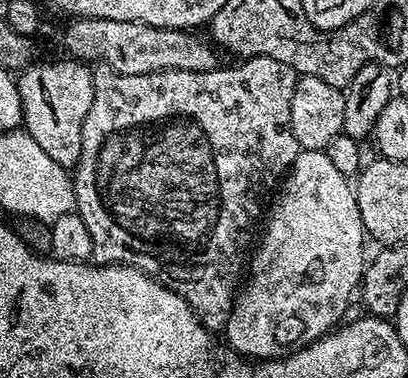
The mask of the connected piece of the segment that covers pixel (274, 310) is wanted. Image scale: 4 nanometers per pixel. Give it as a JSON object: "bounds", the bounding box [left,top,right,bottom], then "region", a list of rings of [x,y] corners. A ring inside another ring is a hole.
{"bounds":[222,150,366,361],"region":[[[300,150],[283,176],[279,191],[280,196],[273,201],[272,212],[268,215],[260,248],[256,256],[255,251],[251,256],[246,282],[232,301],[232,312],[222,332],[233,351],[256,361],[283,359],[333,330],[345,318],[348,302],[357,294],[366,266],[366,232],[362,213],[358,213],[356,192],[349,176],[338,173],[327,150]]]}

